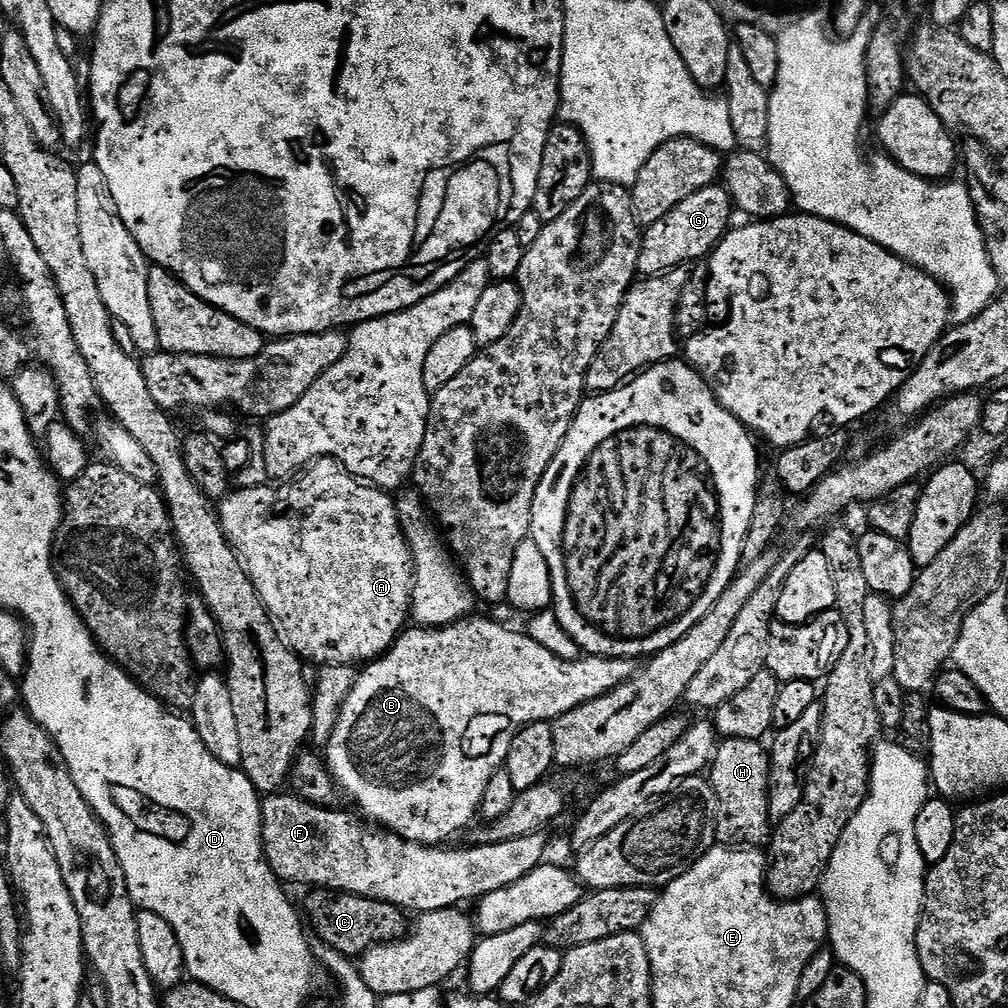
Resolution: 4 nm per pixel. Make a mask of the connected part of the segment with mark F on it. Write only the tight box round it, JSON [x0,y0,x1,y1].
[260,794,545,914]

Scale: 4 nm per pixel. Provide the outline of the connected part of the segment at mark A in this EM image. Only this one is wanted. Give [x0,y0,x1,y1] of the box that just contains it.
[218,459,416,666]

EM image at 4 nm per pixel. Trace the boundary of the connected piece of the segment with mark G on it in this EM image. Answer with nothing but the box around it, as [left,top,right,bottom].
[637,183,734,278]

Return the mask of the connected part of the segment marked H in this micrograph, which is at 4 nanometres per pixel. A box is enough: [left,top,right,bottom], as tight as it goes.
[710,738,770,846]

